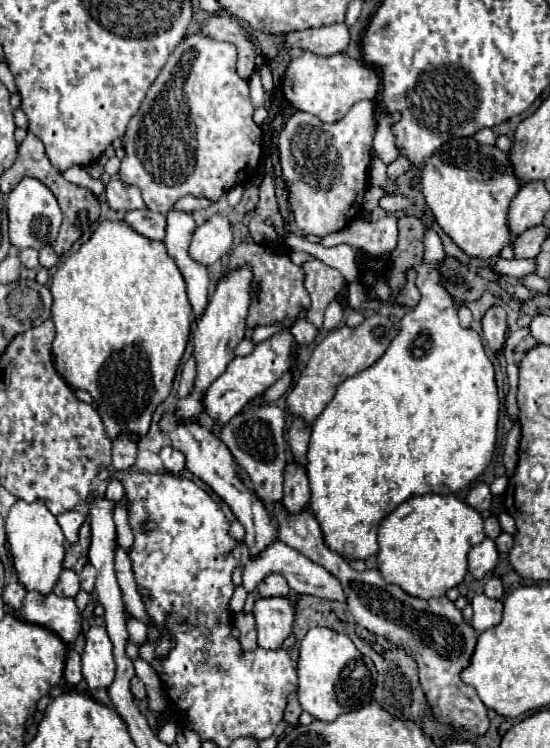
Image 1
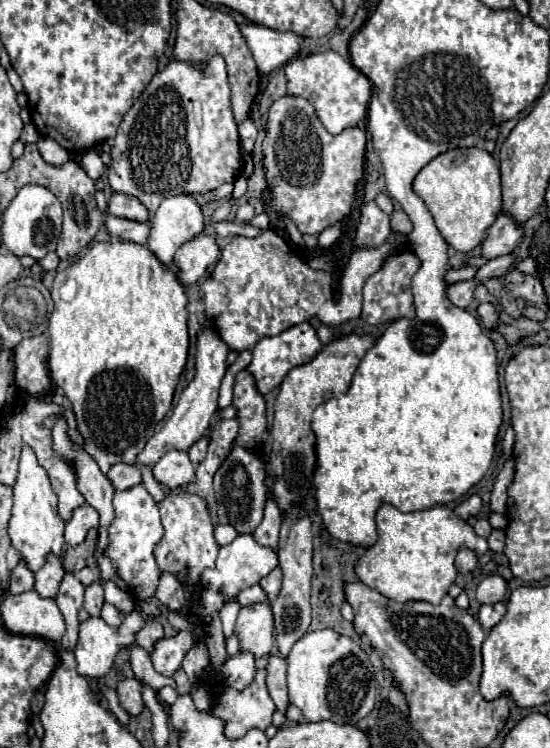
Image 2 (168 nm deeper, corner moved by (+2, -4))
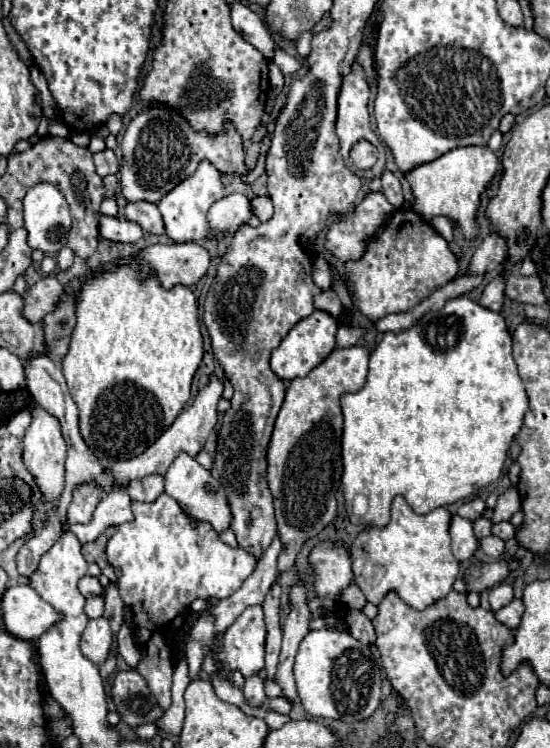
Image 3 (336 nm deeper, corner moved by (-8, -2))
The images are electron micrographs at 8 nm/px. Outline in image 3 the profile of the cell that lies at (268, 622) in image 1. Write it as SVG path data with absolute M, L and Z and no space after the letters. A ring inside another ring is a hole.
M250 606L246 608L234 624L230 624L222 634L222 648L218 654L212 654L216 672L220 678L232 682L232 672L242 672L244 678L260 672L264 668L264 640L266 640L266 624L262 618L262 606Z

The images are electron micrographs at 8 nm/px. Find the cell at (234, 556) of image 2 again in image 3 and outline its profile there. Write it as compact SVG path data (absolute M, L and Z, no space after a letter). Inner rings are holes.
M162 494L152 504L132 502L132 510L134 510L134 520L118 526L118 532L108 542L106 554L108 554L108 562L122 570L122 576L118 580L120 598L132 612L136 642L142 654L136 672L140 672L146 678L150 692L156 696L158 704L166 710L170 706L170 688L172 688L172 672L174 672L170 642L176 630L182 626L182 616L190 612L190 604L196 598L210 596L222 600L234 594L234 590L238 590L238 586L242 586L242 582L254 572L256 558L242 548L230 548L228 544L224 544L210 524L200 524L200 526L192 524L192 520L182 512L178 502L174 502L174 498L170 498L168 494Z

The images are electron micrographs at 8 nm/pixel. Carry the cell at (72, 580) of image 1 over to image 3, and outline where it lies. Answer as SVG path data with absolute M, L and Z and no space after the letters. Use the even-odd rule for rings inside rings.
M84 576L82 580L80 580L80 584L78 584L78 588L80 588L80 592L82 592L82 596L84 598L94 598L94 596L102 596L102 584L100 584L100 580L98 578L94 578L94 576Z

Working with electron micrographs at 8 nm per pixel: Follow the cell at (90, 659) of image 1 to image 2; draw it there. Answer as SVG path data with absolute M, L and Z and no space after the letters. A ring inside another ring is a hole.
M130 612L128 616L124 616L124 622L120 624L120 628L112 628L108 626L102 618L88 618L86 622L80 624L80 636L78 636L78 644L74 650L76 656L76 664L78 664L78 672L86 678L104 678L114 664L114 656L122 646L132 644L134 640L134 632L138 632L144 626L144 620L138 612Z

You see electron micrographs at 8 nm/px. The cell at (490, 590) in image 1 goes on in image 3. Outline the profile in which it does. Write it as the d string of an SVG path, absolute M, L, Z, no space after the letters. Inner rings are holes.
M500 584L500 586L494 586L490 590L490 606L492 606L492 612L500 610L502 606L510 604L514 598L512 594L512 586L510 584Z

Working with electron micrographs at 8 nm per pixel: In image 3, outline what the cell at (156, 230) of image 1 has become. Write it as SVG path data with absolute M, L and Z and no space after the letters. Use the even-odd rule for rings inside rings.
M100 216L98 222L98 232L100 238L112 240L112 242L138 242L144 232L136 222L128 222L128 220L118 220L118 218L110 218L110 216Z

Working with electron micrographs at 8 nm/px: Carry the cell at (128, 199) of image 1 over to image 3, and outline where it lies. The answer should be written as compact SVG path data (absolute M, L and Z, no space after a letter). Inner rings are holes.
M130 202L126 206L126 220L140 224L144 232L164 234L164 222L160 210L152 202Z

